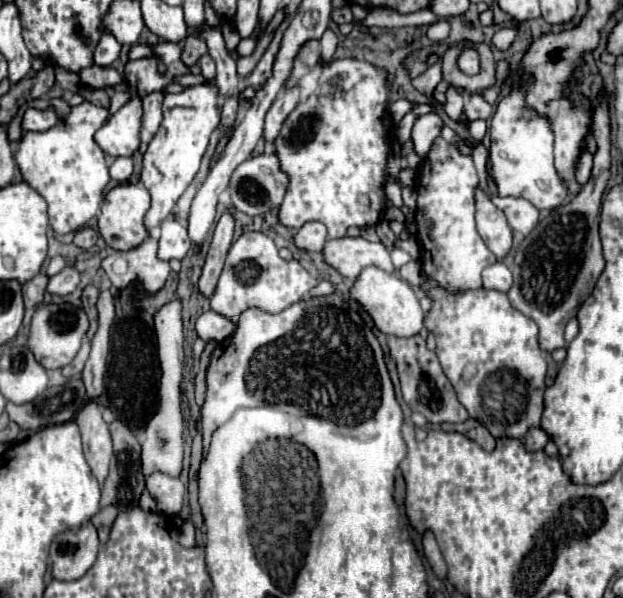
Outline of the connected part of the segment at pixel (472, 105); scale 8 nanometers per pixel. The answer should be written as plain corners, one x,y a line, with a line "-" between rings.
469,94
463,112
465,112
465,116
467,116
469,120
477,120
477,118
487,120
487,118
491,116
491,106
483,100
481,94

